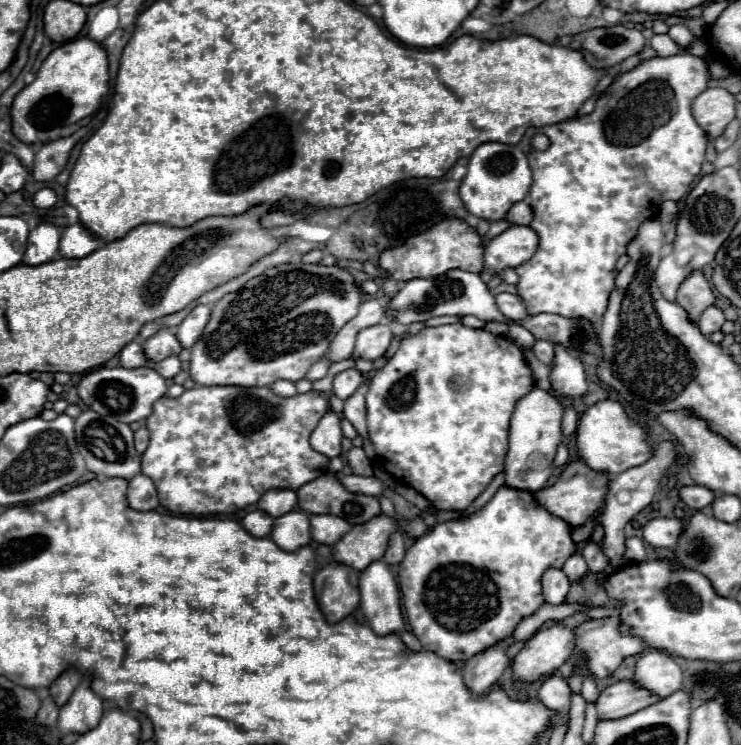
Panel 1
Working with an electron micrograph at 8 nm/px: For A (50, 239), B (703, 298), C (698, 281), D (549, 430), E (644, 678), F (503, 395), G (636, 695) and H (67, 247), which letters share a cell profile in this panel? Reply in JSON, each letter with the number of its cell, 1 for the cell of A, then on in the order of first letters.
{"A":1,"B":2,"C":2,"D":3,"E":4,"F":5,"G":6,"H":7}

